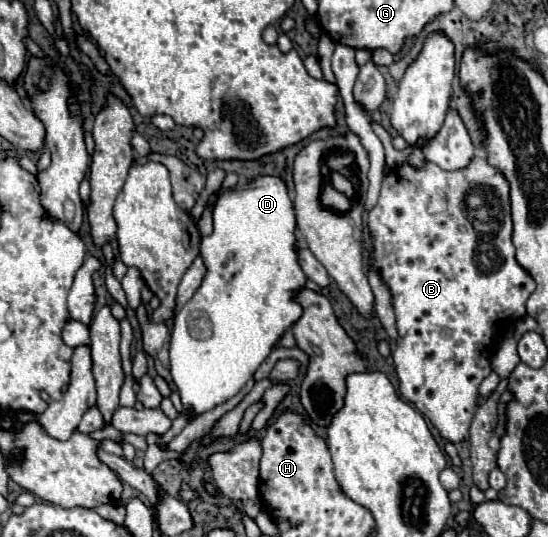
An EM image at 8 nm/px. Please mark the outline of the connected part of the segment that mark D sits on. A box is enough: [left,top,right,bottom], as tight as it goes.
[169,176,307,414]

